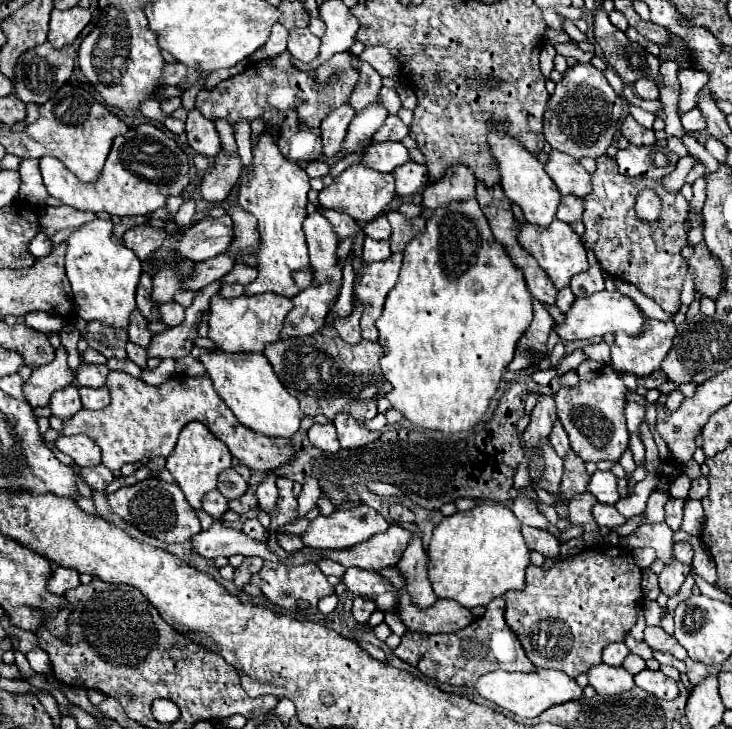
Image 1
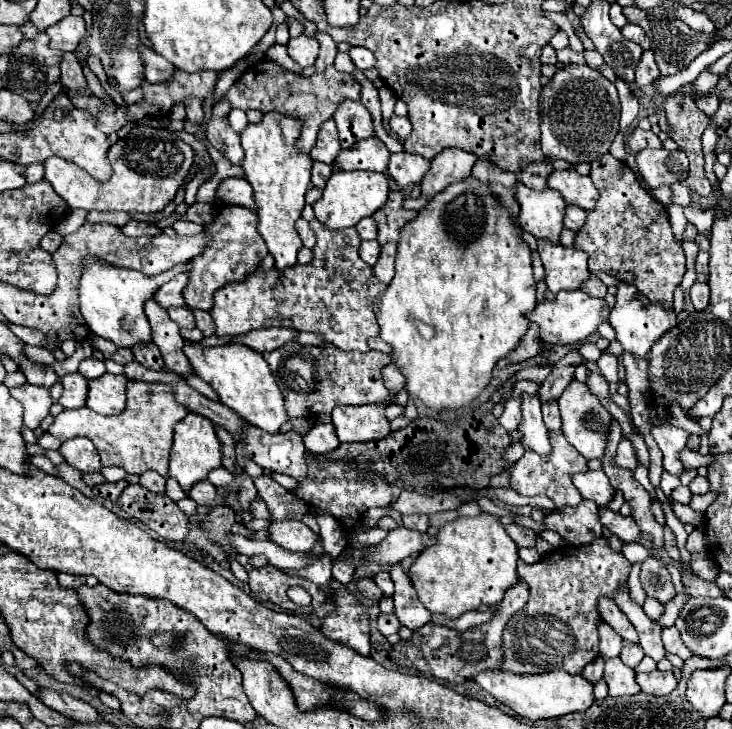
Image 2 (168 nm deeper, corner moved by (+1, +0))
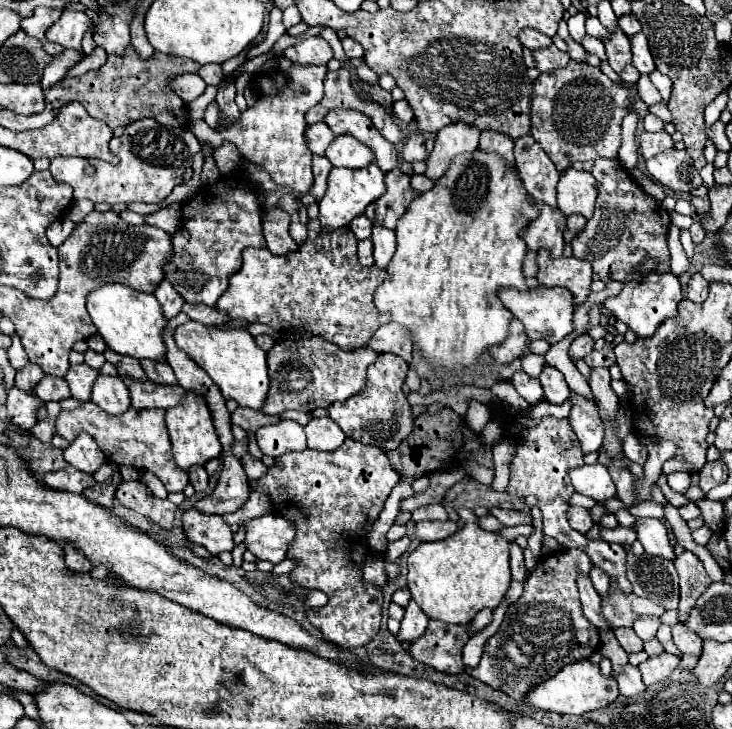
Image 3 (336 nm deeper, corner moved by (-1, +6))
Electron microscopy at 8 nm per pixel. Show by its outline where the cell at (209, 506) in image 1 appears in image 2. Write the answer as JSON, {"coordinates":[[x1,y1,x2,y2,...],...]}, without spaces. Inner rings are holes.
{"coordinates":[[200,481,192,487,192,491,188,493,198,505,212,505,216,499,216,487,212,487,212,483,208,481]]}

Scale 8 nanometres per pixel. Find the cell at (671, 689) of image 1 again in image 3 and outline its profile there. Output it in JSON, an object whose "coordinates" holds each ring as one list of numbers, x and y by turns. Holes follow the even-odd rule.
{"coordinates":[[660,653,656,657,648,657,644,663,638,665,640,673,642,673,642,679,646,685,654,685,658,681,664,681,674,669,676,665,680,663,680,657,676,655,670,655,670,653]]}

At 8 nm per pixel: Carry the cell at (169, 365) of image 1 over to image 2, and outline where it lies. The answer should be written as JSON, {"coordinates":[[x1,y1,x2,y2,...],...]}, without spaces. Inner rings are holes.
{"coordinates":[[104,373,98,379,92,379,88,385,88,399,86,407,102,413,102,415,118,415,124,409,124,399,126,399,126,375,113,375]]}

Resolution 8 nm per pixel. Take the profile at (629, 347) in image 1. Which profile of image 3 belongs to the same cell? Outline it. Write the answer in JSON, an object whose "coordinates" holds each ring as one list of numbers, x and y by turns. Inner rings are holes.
{"coordinates":[[652,271,648,275,644,275,640,281,630,281,624,285,622,293,616,295,616,297,610,297,604,301,604,307,608,311,614,311,616,319,624,321,638,337,650,337,658,325,668,319,668,317,674,317,676,315,676,305,678,301,682,301,682,289,680,289,680,279,666,271,666,273,658,273,658,271]]}

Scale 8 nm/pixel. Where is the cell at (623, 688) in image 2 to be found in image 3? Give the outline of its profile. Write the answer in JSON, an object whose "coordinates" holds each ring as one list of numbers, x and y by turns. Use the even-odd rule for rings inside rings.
{"coordinates":[[626,665,626,669,622,671,622,675,616,677,616,681,618,681,622,695,638,695,646,689,646,685,642,683,638,667,632,667,632,665]]}

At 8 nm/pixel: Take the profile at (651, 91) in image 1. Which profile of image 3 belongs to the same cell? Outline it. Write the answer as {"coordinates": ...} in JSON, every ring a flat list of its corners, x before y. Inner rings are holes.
{"coordinates":[[636,33,634,37,630,37,630,45,632,45,632,65,640,73,652,73,656,67,654,67,654,59,650,55,644,33]]}

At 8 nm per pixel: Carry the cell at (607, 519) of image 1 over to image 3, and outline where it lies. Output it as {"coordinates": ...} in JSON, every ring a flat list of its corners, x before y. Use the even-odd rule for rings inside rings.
{"coordinates":[[638,519,636,531,638,531,638,541,644,545,648,555,658,555,658,557,664,557,670,561,676,559,674,547,670,545,670,539,668,539,668,529,662,521]]}

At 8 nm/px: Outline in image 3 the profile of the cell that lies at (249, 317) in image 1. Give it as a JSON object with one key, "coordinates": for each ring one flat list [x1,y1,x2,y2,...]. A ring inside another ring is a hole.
{"coordinates":[[308,219,308,239,298,247,294,253,286,255,272,255,266,247,262,249,244,249,244,265,240,267,238,273,230,277,228,289,222,293,218,299,216,307,220,311,228,311,232,319,246,319,250,323,264,323,270,325,276,331,286,331,286,329,306,329,316,333,318,337,338,345,340,349,352,349,352,347,362,347,366,341,374,335,374,331,390,323,390,317,376,309,374,305,374,291,382,285,386,271,378,269,376,265,372,267,362,267,356,257,356,237,350,233,348,227,336,229,336,231,324,231,318,223,318,219]]}

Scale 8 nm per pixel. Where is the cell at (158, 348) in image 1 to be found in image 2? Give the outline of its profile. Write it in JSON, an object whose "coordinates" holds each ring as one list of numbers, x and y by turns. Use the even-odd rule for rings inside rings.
{"coordinates":[[222,205,218,209,218,217,206,225,206,231,212,233,214,241,206,245,204,253,190,261,190,281,184,289,184,299,200,299,200,309,210,311,212,309,212,295,214,291,222,289,228,283,244,281,248,275,252,275,260,261,266,257,264,239,260,239,260,233,256,231,256,213,252,209,240,207,240,205]]}

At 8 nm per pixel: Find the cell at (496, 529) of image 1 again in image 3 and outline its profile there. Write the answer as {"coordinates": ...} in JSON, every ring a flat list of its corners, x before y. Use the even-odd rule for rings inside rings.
{"coordinates":[[458,509,458,513,464,513,466,525,462,529,448,539,430,545,420,543,408,555,408,589,428,619,468,625,478,611,496,609,508,591,508,541,480,529,478,517,470,509]]}

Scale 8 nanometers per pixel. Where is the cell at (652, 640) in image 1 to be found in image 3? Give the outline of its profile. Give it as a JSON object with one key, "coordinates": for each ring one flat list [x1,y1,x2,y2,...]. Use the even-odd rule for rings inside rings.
{"coordinates":[[678,623,672,627,672,641,678,645,678,649,682,653,688,653,688,655,700,655,702,653,702,639,694,631,686,629,686,625]]}

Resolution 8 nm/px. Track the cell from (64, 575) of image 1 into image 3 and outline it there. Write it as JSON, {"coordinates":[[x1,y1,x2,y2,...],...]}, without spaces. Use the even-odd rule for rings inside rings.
{"coordinates":[[64,545,64,553,66,553,66,567,70,571,90,571,94,565,90,565,90,561,86,561,86,557,82,557,82,553,78,553,78,549]]}

